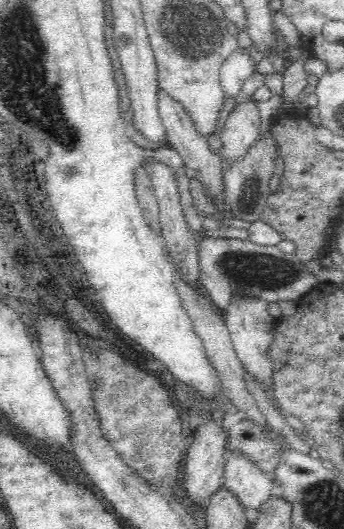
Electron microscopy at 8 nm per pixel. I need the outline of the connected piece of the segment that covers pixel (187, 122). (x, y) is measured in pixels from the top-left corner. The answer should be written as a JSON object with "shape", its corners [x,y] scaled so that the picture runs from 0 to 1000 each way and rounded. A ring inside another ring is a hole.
{"shape":[[[468,168],[459,170],[459,208],[480,240],[480,272],[515,284],[532,301],[541,319],[558,318],[558,321],[567,321],[570,340],[587,348],[593,371],[622,386],[622,393],[645,408],[645,416],[651,420],[657,416],[663,420],[680,416],[683,408],[674,405],[674,395],[663,393],[663,380],[651,372],[657,353],[651,353],[651,321],[645,321],[645,314],[640,312],[642,297],[637,291],[610,285],[602,263],[578,255],[567,234],[547,217],[547,212],[529,202],[529,197],[503,189],[497,181],[488,181]]]}

